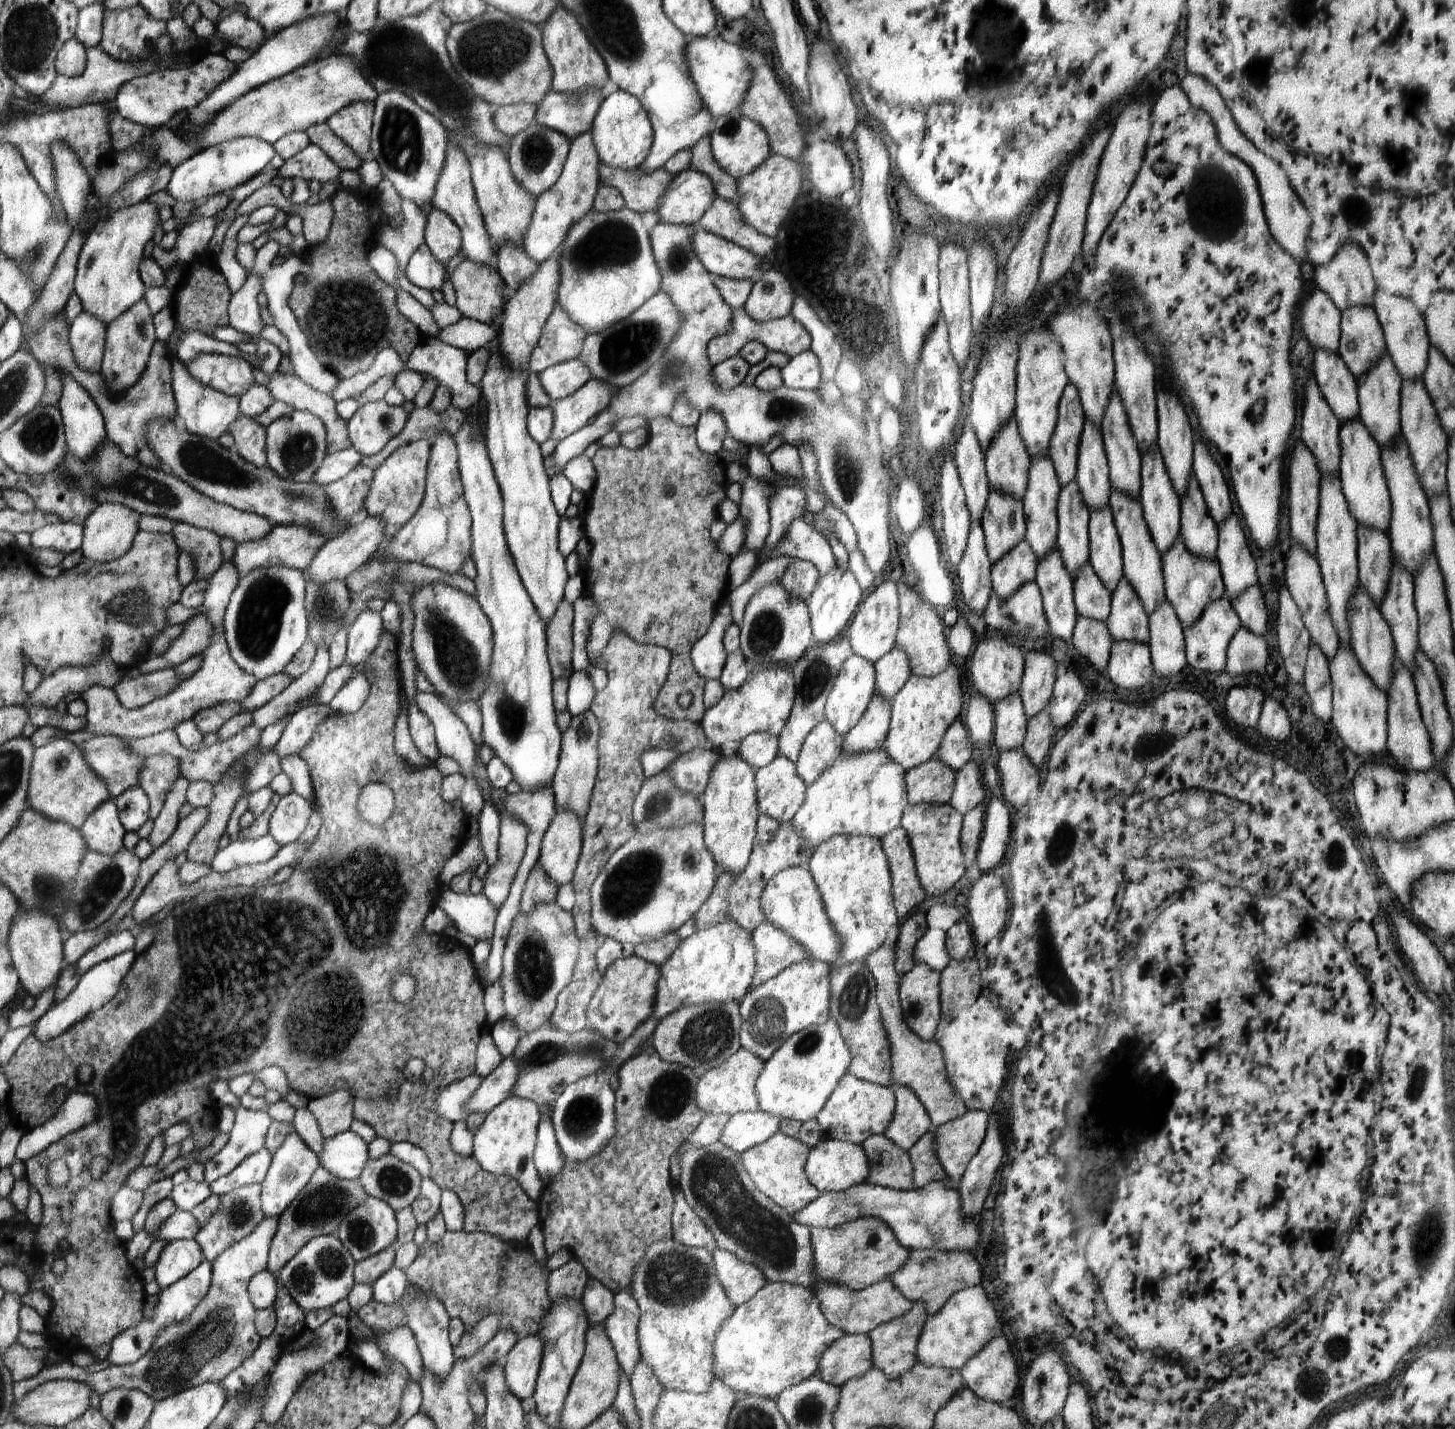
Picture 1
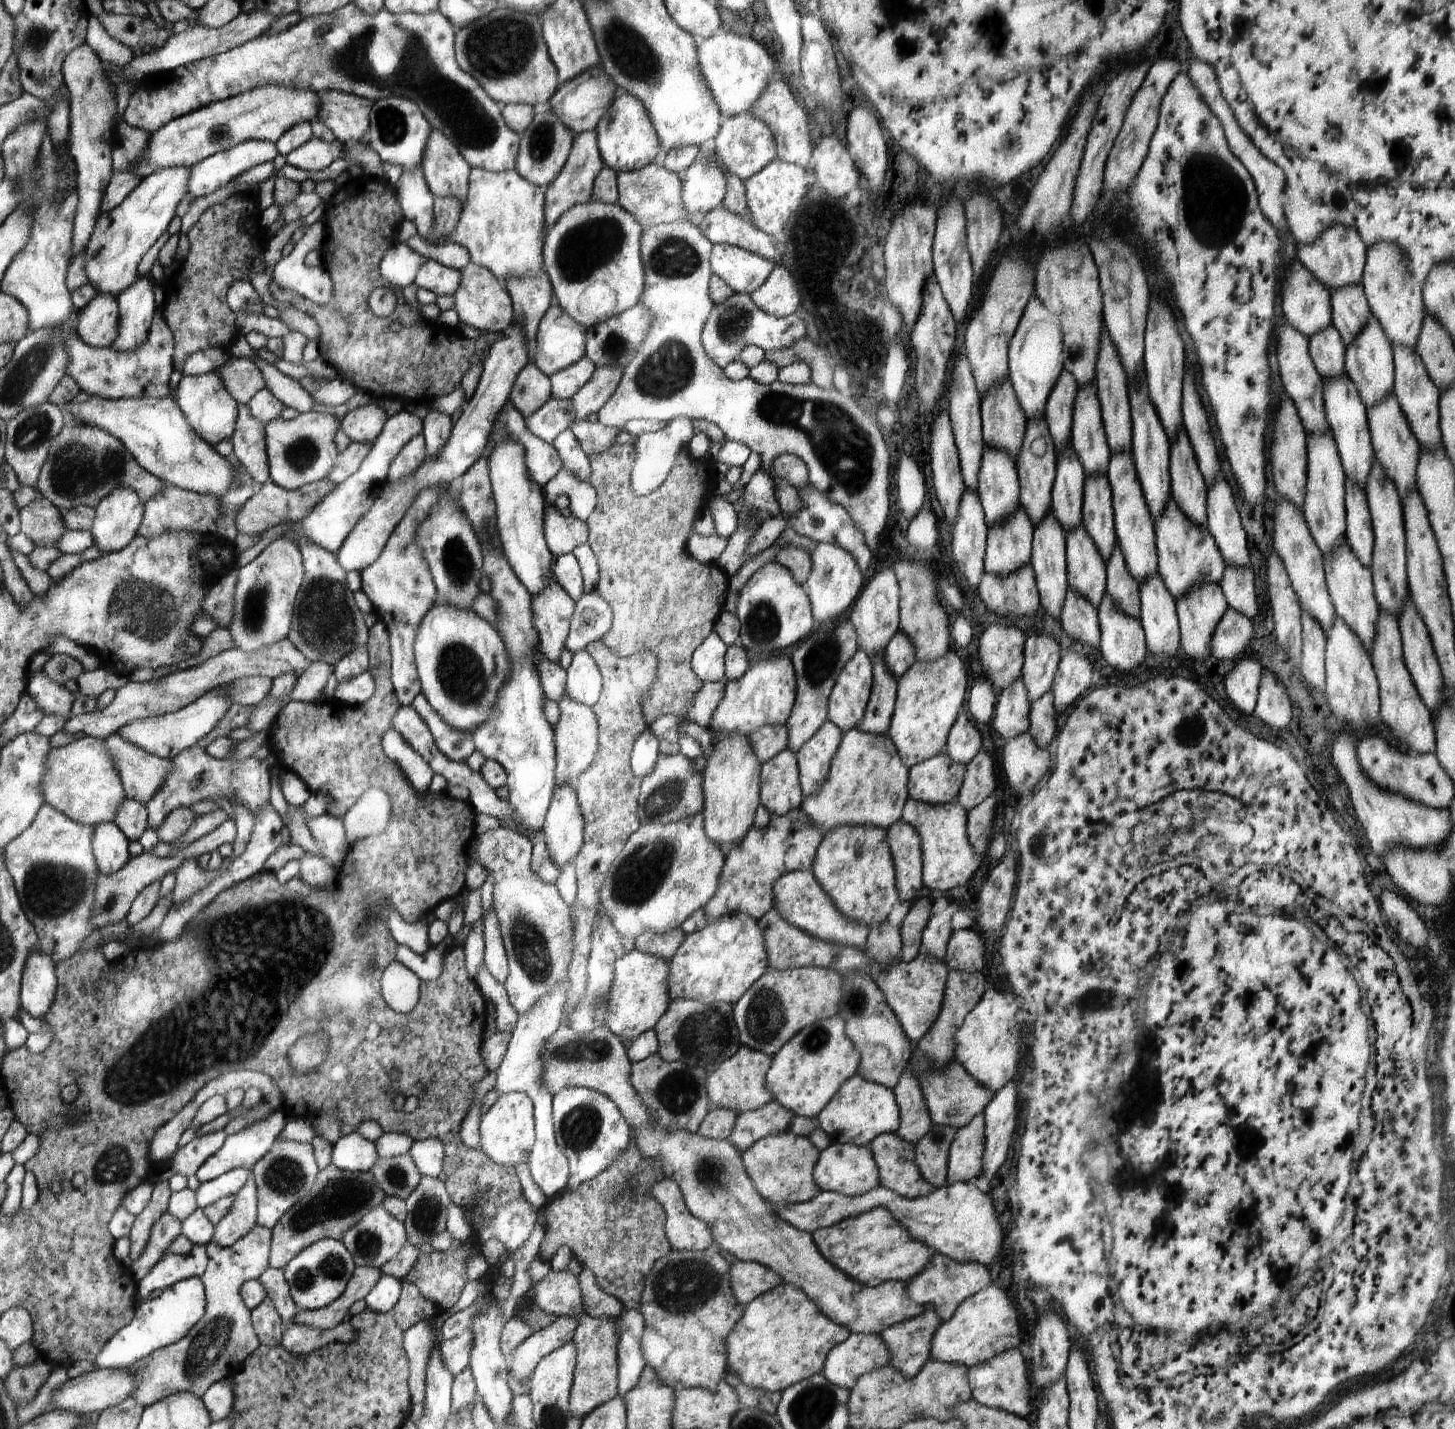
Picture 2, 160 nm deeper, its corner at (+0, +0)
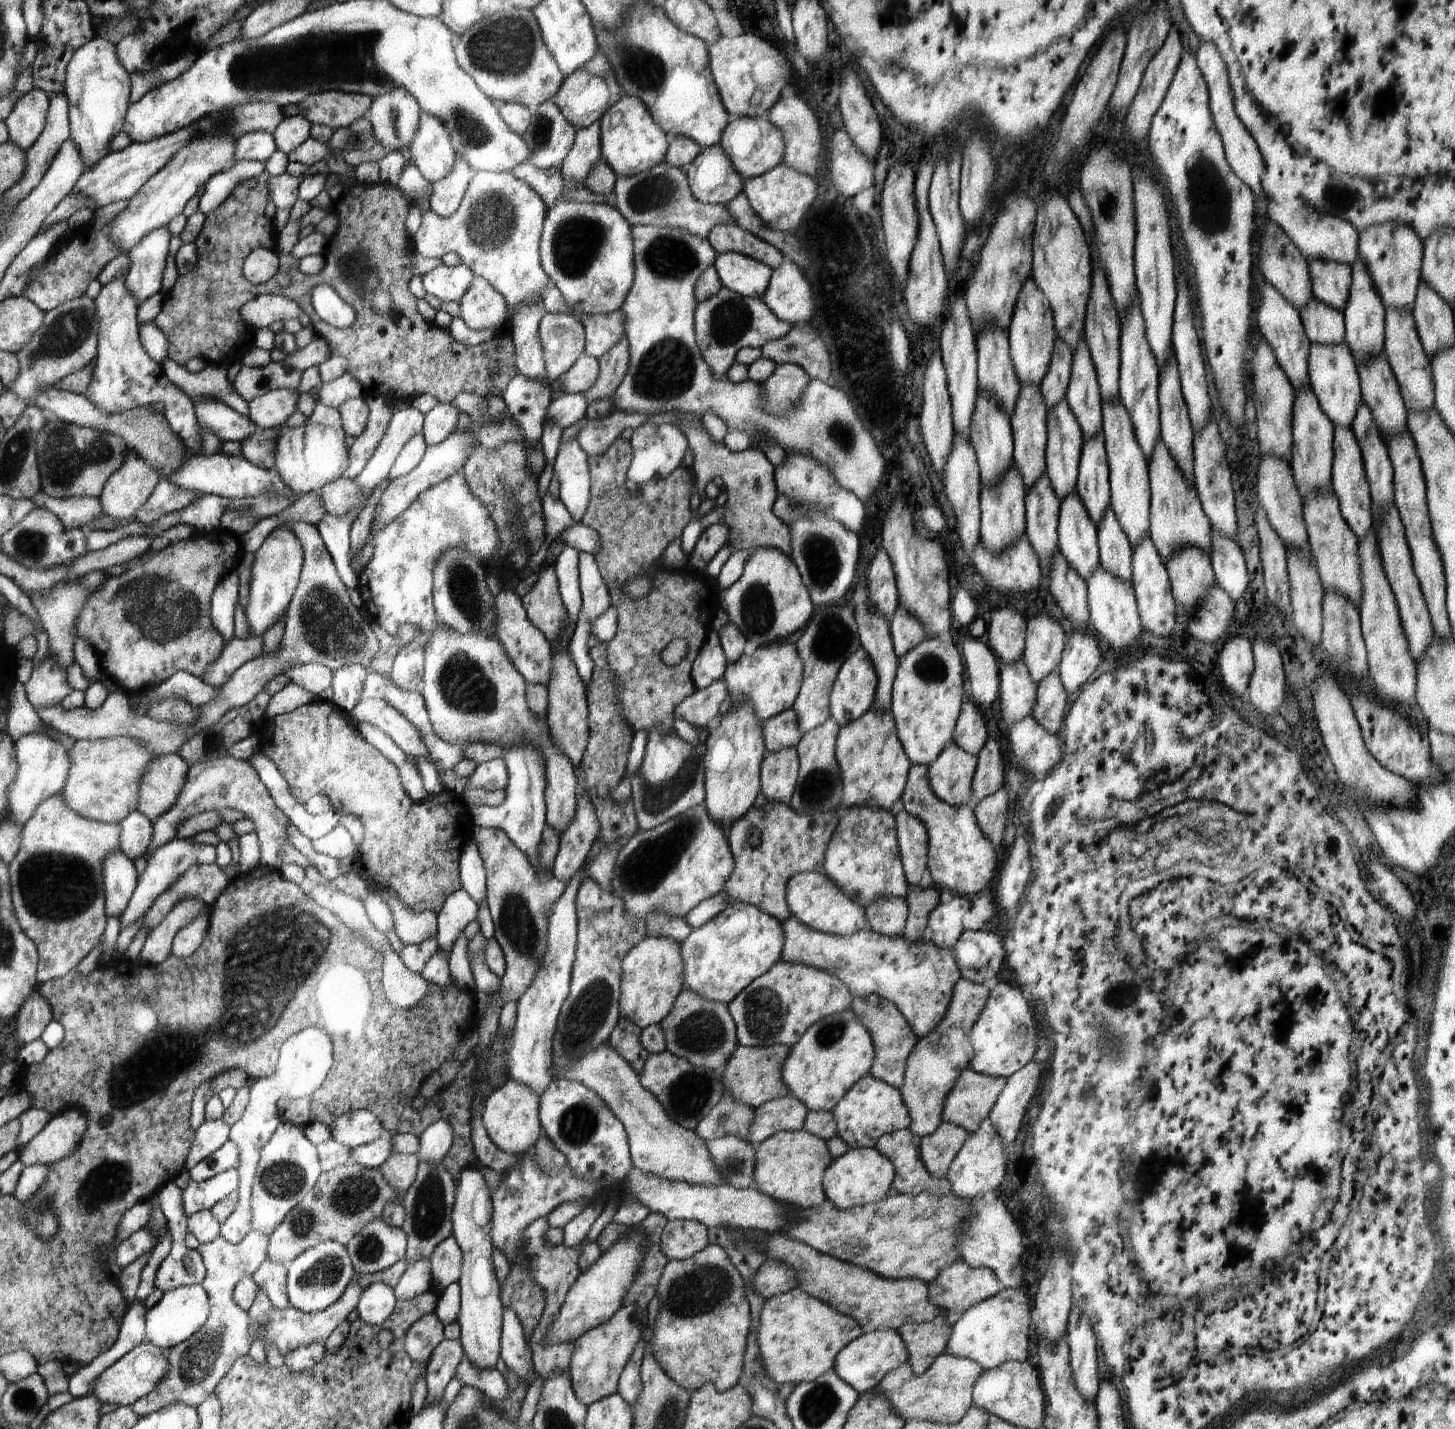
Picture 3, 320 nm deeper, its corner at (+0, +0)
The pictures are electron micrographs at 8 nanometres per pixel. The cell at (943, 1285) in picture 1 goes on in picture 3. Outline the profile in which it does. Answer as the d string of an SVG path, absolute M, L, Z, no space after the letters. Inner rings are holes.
M958 1260L954 1265L941 1270L936 1281L929 1281L928 1284L930 1300L938 1305L940 1309L948 1314L948 1321L953 1324L962 1317L969 1308L979 1302L992 1298L1002 1289L996 1275L987 1268L972 1268L967 1262Z

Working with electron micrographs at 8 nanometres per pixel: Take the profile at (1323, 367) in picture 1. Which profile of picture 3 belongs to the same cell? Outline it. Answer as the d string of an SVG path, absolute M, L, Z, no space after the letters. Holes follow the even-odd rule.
M1310 299L1299 314L1311 343L1335 345L1344 341L1344 315L1337 308L1318 299Z

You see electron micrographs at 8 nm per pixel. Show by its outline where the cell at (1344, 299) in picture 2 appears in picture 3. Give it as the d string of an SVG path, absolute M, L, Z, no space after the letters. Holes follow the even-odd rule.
M1310 259L1307 265L1311 274L1313 298L1343 312L1350 294L1351 266L1324 259Z

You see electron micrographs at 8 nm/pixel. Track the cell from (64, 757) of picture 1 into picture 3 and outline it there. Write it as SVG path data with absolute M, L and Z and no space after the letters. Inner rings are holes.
M132 738L75 740L67 751L70 759L69 779L60 796L78 815L102 823L119 824L138 807L138 788L146 764L153 756Z

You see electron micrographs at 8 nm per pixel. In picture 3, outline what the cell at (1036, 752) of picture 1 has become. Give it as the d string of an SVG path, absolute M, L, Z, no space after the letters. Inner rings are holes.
M1058 668L1051 670L1050 674L1037 684L1037 697L1031 715L1050 734L1057 734L1062 728L1068 695Z

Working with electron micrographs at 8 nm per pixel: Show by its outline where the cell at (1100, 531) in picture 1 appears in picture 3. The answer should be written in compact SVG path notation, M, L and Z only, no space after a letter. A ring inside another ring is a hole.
M1098 431L1091 437L1083 439L1080 462L1078 463L1079 473L1076 483L1076 490L1085 504L1086 512L1095 522L1100 522L1105 510L1110 507L1111 492L1109 486L1109 466L1105 449L1105 438L1103 431Z

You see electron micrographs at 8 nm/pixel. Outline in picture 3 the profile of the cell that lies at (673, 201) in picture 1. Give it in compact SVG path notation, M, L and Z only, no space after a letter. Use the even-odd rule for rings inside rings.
M720 144L702 149L684 170L692 194L700 202L726 207L744 192L744 178Z

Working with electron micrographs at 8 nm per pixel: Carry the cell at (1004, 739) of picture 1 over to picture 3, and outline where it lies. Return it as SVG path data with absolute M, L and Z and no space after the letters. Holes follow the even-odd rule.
M1020 657L1010 664L1000 664L1000 700L1004 722L1011 726L1033 711L1037 684L1030 676L1025 660Z

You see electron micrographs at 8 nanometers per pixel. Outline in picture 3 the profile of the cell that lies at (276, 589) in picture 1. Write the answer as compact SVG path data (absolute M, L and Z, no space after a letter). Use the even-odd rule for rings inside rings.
M284 525L278 526L258 548L250 568L248 602L244 608L251 636L264 636L266 630L270 630L285 616L299 584L304 563L303 549L298 538Z

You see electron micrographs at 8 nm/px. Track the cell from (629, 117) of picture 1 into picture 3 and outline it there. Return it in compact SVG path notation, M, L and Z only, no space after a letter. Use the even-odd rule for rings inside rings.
M622 94L613 106L608 107L599 121L602 155L616 176L634 176L648 172L660 165L664 156L667 156L666 148L669 148L669 144L664 130L641 99Z

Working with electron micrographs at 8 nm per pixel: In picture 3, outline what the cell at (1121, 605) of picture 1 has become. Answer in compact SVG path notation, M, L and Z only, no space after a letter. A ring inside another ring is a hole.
M1108 507L1097 528L1099 559L1101 565L1119 579L1131 584L1132 546L1122 530L1112 507Z

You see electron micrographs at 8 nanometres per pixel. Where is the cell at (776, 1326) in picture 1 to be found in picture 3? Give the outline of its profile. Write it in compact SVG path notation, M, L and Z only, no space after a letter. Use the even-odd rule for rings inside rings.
M800 1287L765 1300L759 1314L757 1345L766 1372L779 1383L805 1383L834 1368L838 1354L864 1334L861 1323Z

